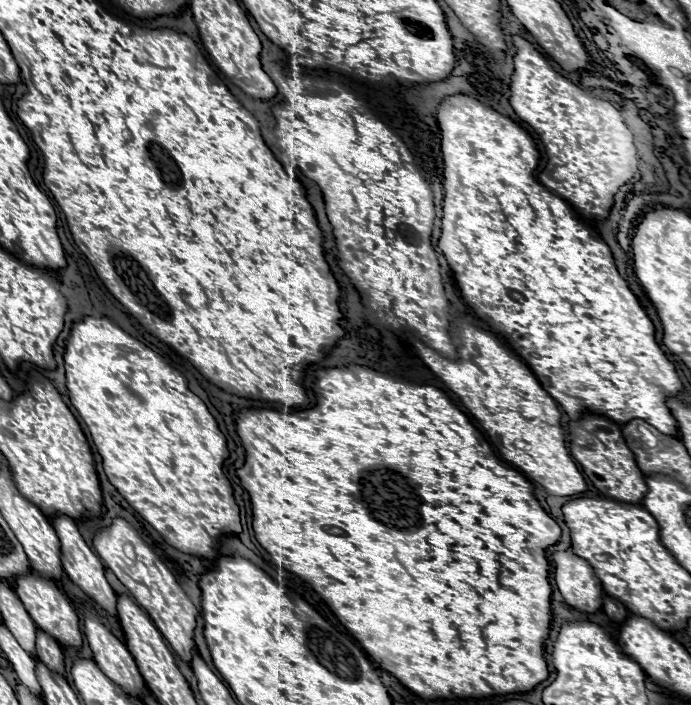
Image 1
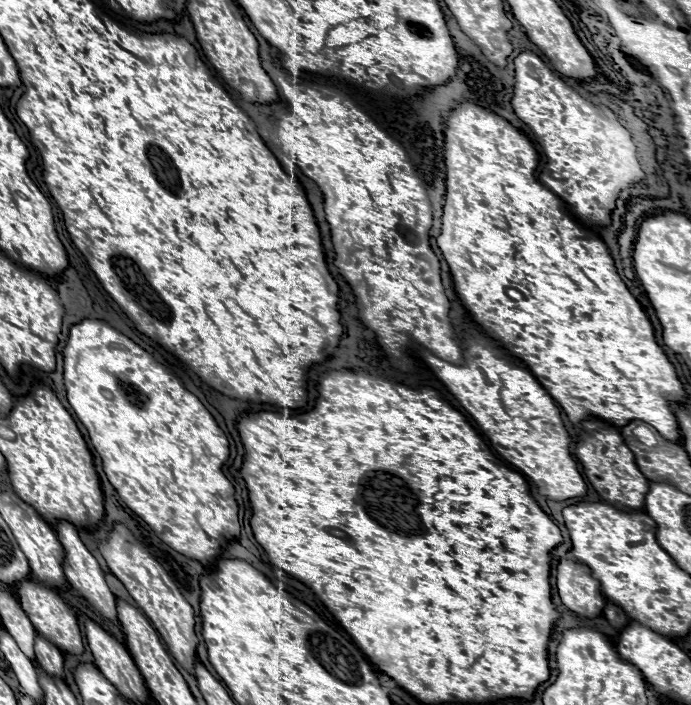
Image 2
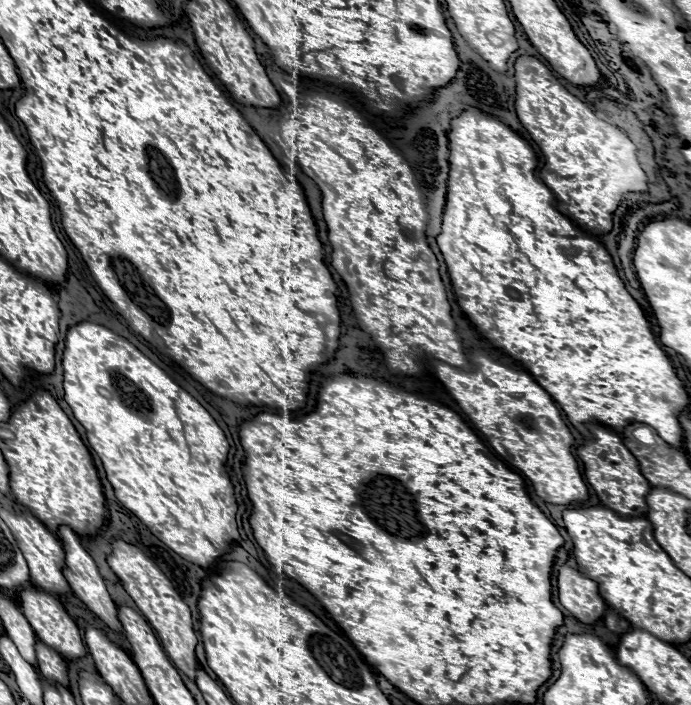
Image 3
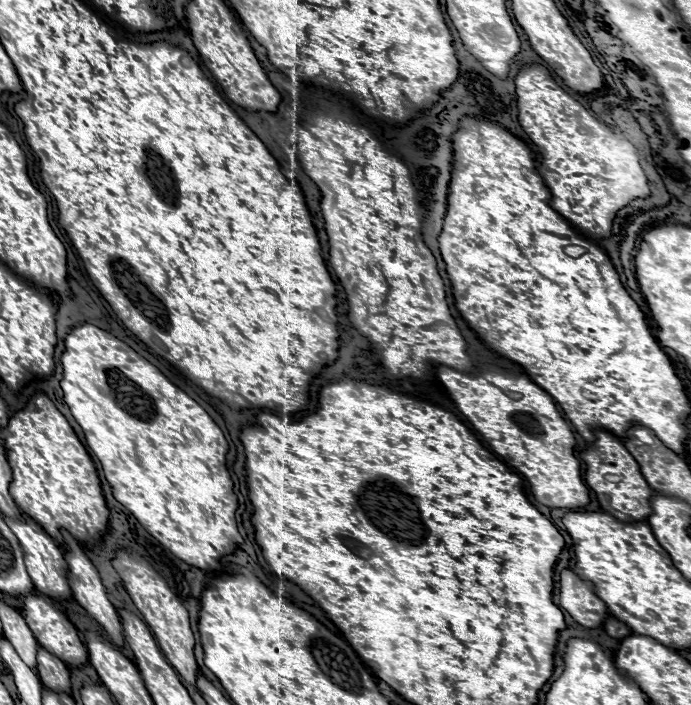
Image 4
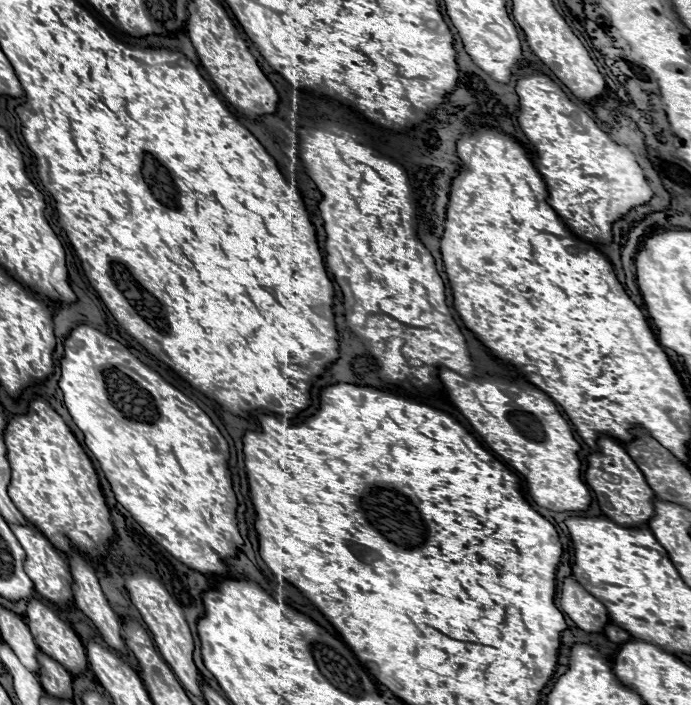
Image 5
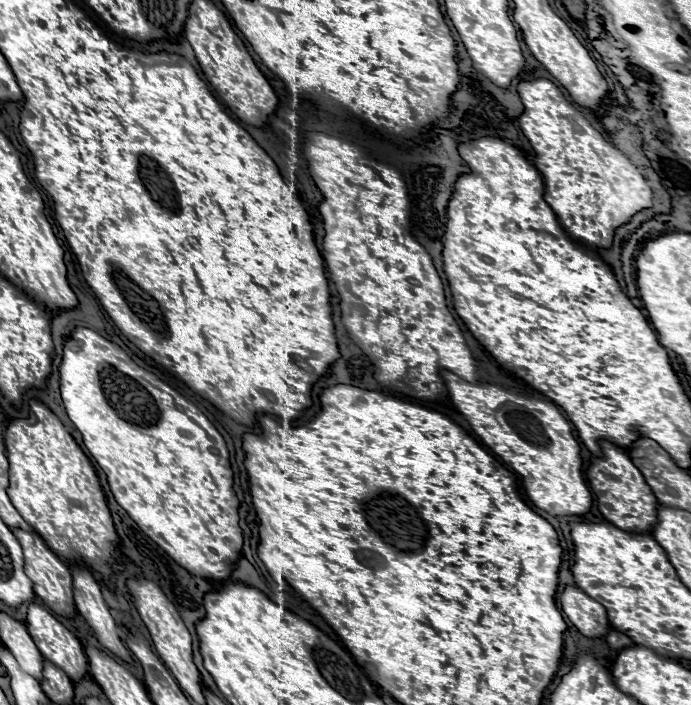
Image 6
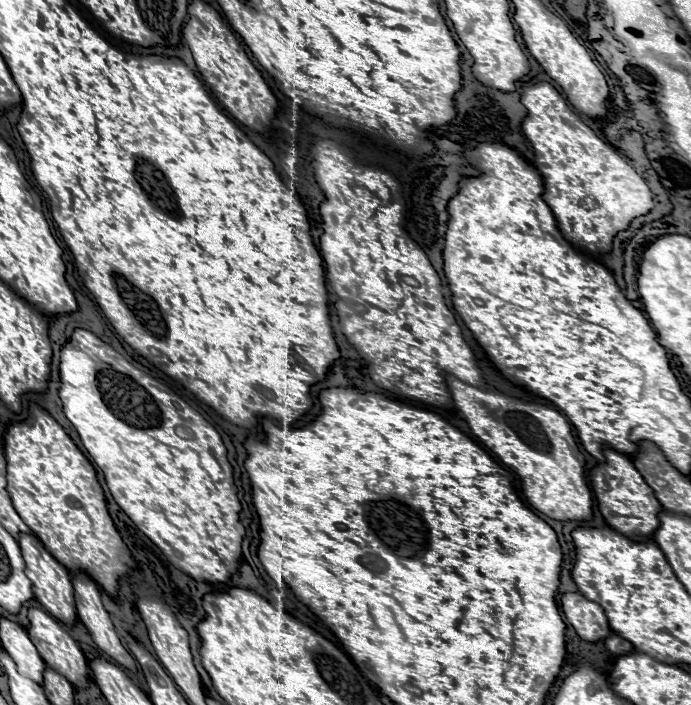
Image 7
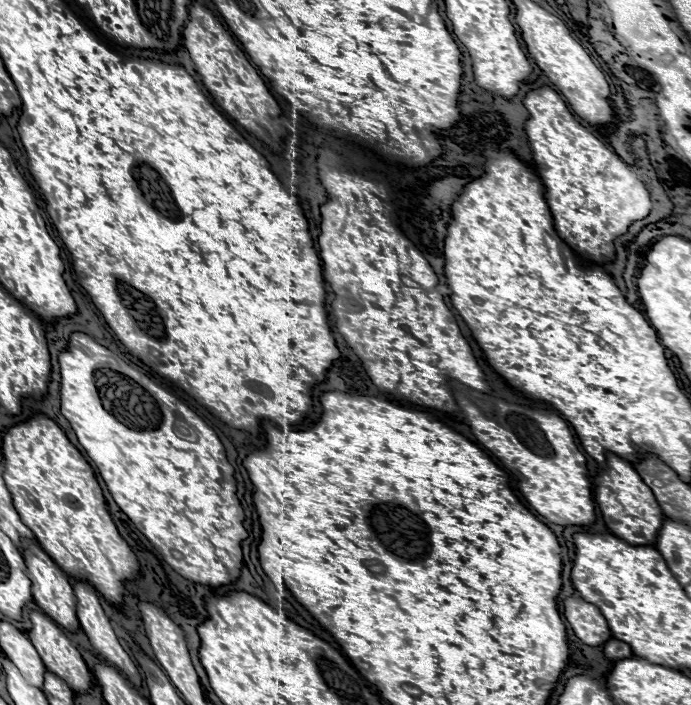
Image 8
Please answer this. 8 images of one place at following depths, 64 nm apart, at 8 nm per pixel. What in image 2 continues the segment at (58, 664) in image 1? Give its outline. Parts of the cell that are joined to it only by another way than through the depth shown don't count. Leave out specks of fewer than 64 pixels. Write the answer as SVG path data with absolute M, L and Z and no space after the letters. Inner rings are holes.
M42 636L36 638L34 650L36 650L36 662L46 670L46 674L62 678L62 674L64 674L64 654L54 644L46 642L46 638L42 638Z

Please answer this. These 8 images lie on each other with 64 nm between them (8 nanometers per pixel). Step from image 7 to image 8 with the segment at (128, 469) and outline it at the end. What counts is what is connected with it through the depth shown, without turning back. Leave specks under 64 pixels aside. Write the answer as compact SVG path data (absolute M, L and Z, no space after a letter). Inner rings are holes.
M74 332L70 336L68 348L60 354L60 372L60 410L76 432L78 442L96 464L120 510L180 576L192 582L204 582L204 586L230 584L232 576L212 552L212 542L208 536L220 530L220 526L222 530L226 526L240 528L234 536L236 542L236 538L242 534L244 510L236 498L234 468L228 464L224 446L214 430L208 428L190 408L186 408L186 418L184 412L178 414L174 396L158 388L140 372L132 370L128 364L124 364L124 360L86 334ZM98 366L110 366L110 370L138 378L144 390L154 394L154 400L162 408L160 428L148 432L130 430L116 422L112 414L102 410L102 402L98 402L98 388L94 386L94 370L98 370ZM194 434L198 440L188 442L186 438L192 438ZM196 536L204 536L198 540L206 550L194 552Z

